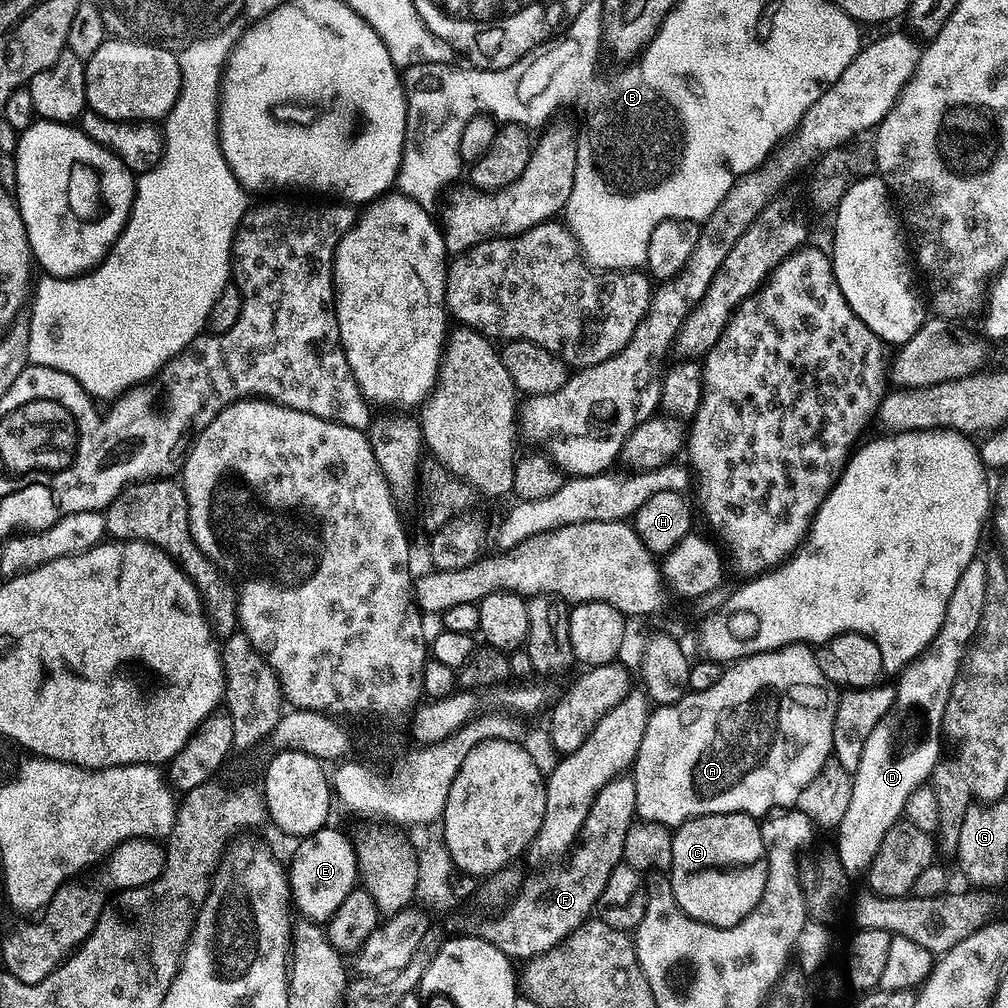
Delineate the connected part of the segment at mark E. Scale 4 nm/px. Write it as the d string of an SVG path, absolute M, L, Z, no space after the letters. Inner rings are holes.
M325 826L317 830L314 834L303 837L296 848L296 853L292 856L292 865L287 865L286 875L290 889L290 900L300 911L299 915L303 919L312 921L313 924L321 926L327 925L328 919L342 906L346 894L350 894L358 884L357 849L352 849L352 844L333 826Z

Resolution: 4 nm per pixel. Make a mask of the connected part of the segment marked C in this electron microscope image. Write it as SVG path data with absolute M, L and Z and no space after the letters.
M744 812L693 816L672 832L672 896L677 908L698 922L719 928L742 922L758 906L767 873L757 817Z

